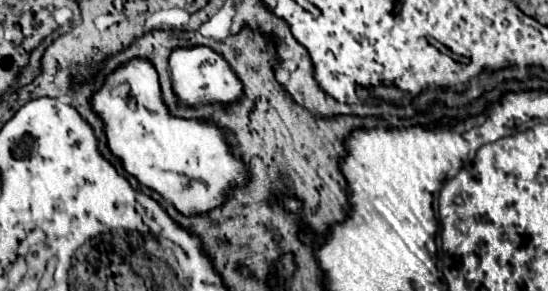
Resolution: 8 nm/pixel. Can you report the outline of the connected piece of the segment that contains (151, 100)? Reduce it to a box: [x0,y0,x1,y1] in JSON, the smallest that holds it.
[91,58,251,216]

